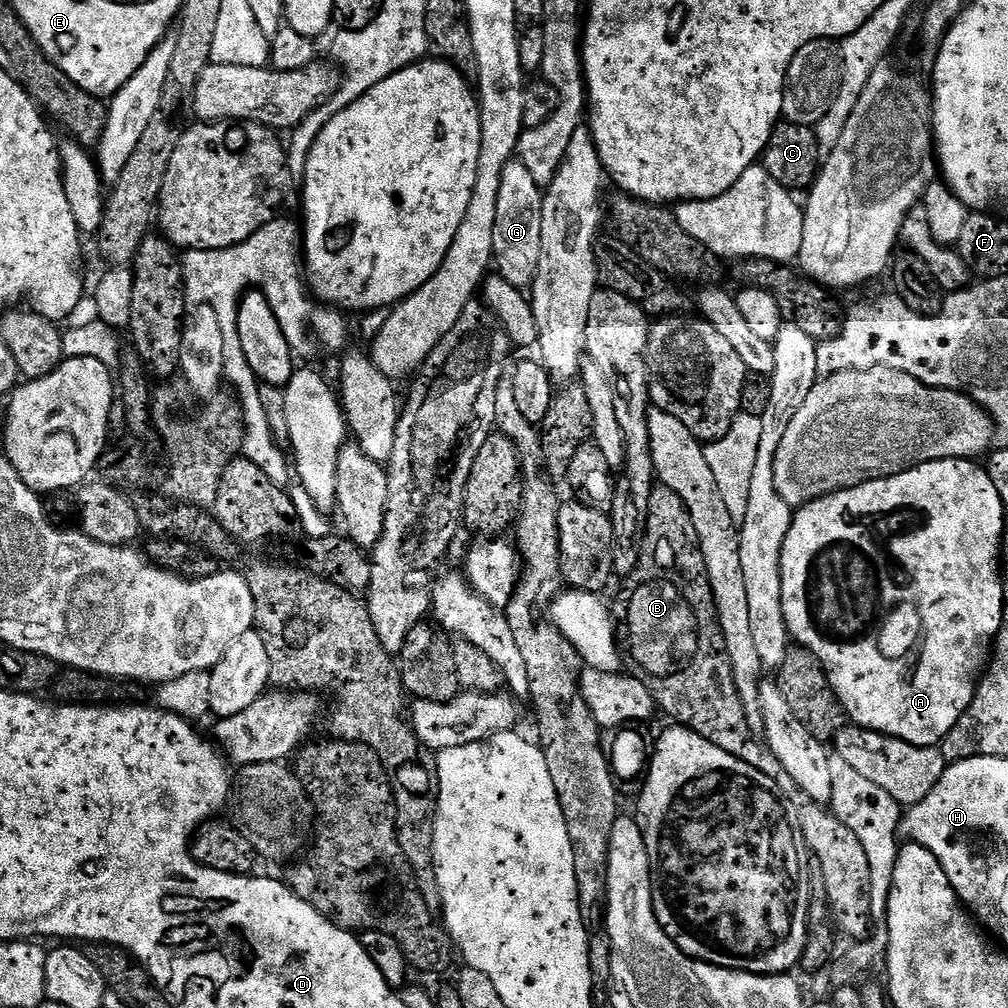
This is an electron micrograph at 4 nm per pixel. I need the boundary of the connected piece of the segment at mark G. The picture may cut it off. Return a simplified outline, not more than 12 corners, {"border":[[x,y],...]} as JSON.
{"border":[[518,158],[502,170],[495,271],[524,290],[542,254],[544,192]]}

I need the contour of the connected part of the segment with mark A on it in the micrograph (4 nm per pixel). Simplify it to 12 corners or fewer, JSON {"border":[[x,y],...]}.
{"border":[[971,459],[795,509],[789,637],[930,748],[1006,622]]}

